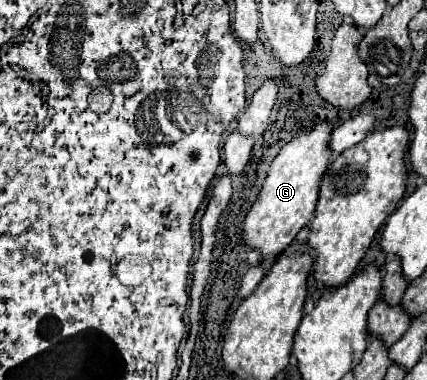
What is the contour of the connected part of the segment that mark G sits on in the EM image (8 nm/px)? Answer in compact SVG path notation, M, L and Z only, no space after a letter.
M326 119L302 133L300 137L288 141L278 157L272 161L268 177L262 185L258 201L250 207L244 219L244 243L258 249L262 255L276 255L286 249L298 231L310 223L314 215L314 205L318 203L318 181L322 181L322 173L330 169L330 161L334 153L330 149L330 133L334 125Z

